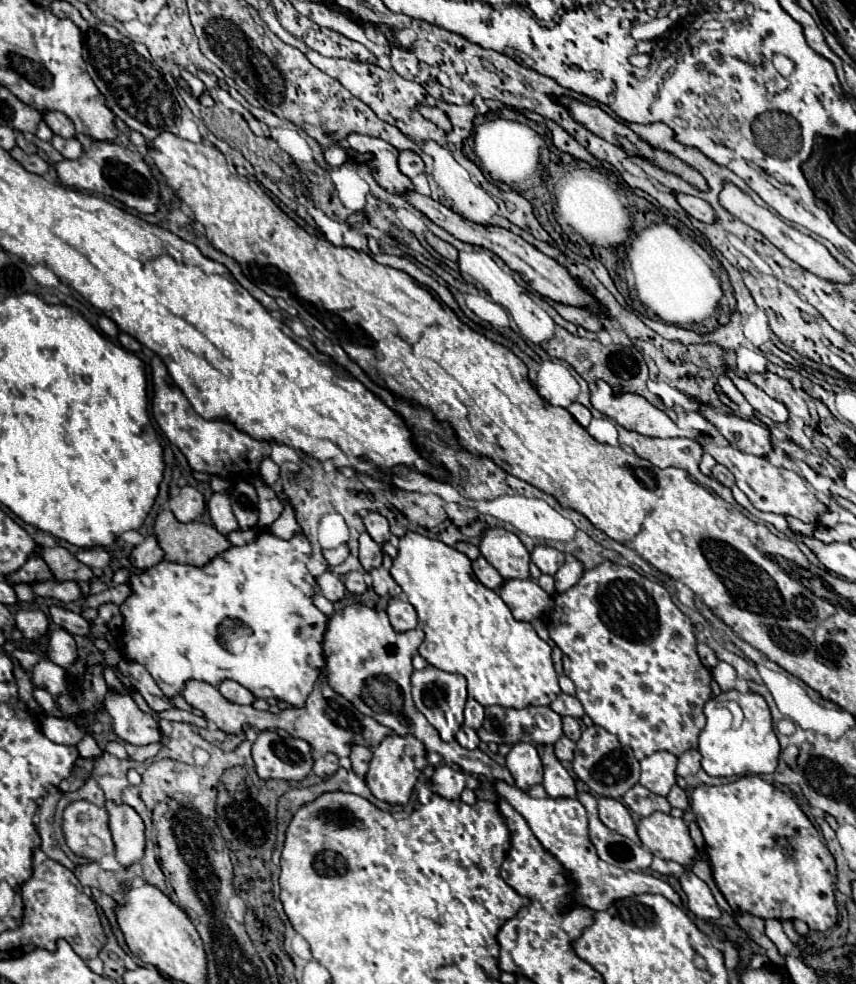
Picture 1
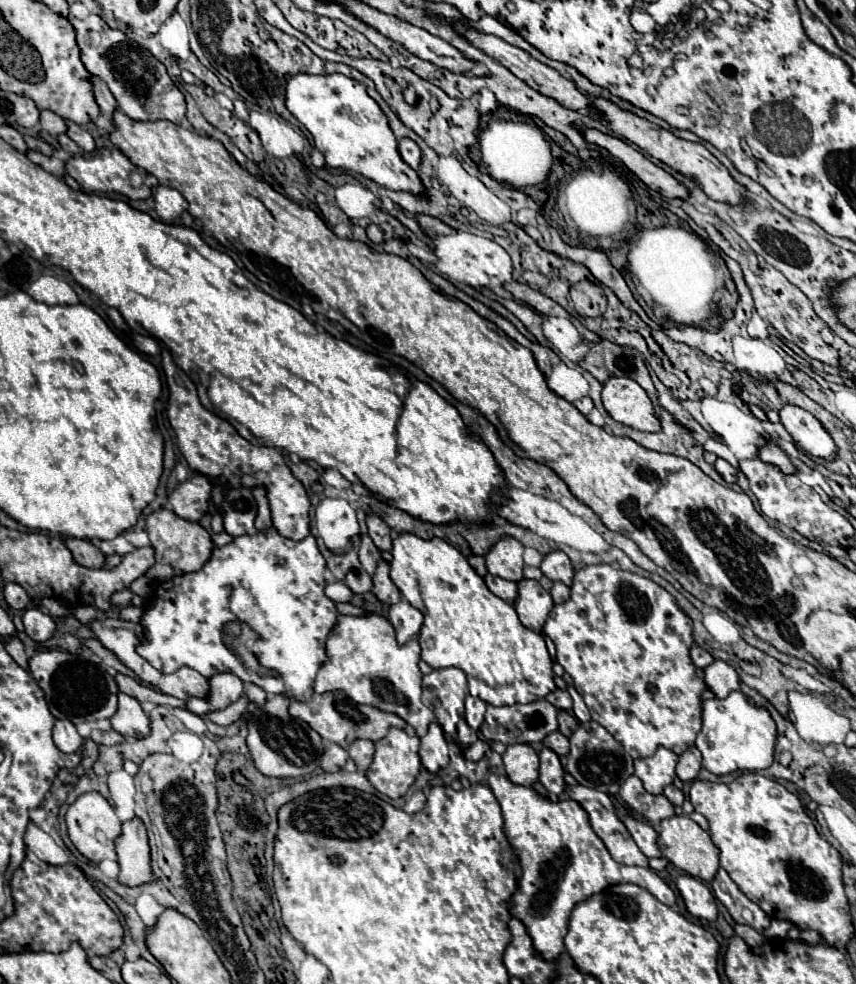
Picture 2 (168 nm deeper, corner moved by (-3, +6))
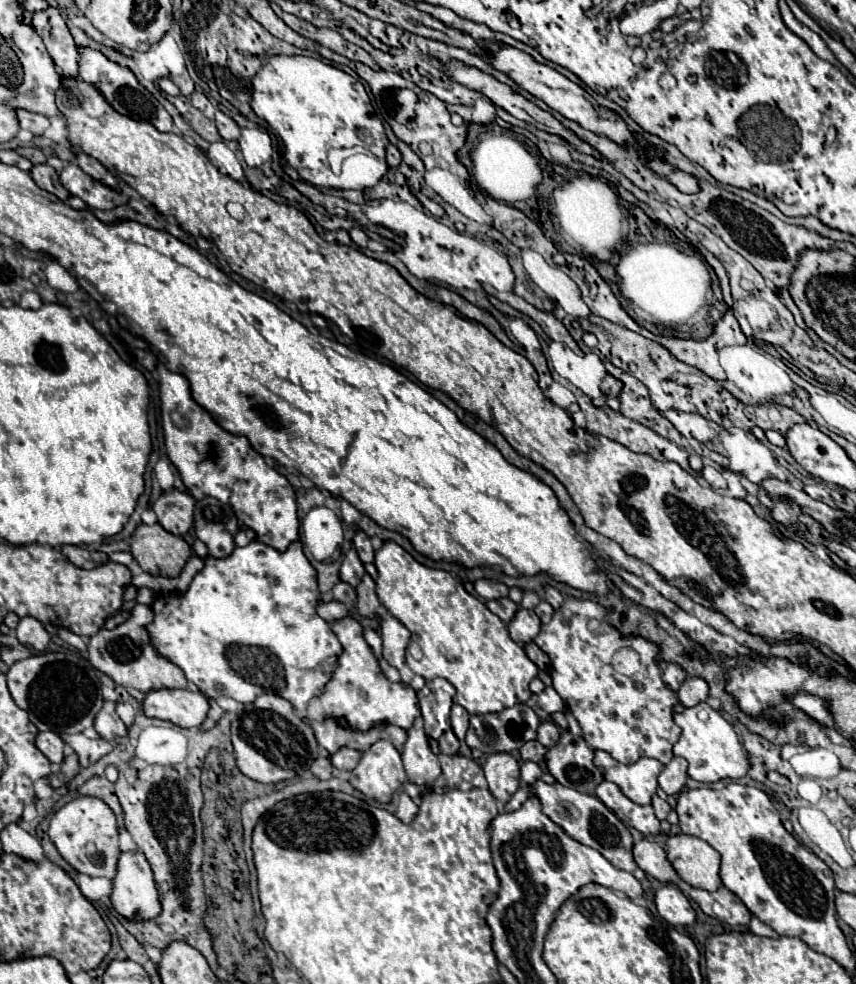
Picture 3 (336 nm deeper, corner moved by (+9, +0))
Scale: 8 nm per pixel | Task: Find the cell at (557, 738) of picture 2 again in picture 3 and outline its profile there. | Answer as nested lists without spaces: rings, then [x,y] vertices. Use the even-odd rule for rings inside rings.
[[[528,741],[520,749],[520,757],[524,761],[534,761],[534,763],[540,763],[540,765],[544,763],[544,753],[546,753],[546,747],[540,741]]]

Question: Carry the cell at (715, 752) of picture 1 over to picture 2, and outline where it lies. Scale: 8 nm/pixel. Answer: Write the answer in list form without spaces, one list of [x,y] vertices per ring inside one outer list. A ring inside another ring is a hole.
[[[732,691],[726,699],[710,699],[702,705],[702,729],[696,737],[696,747],[702,753],[702,765],[716,775],[732,771],[760,771],[768,769],[774,761],[776,723],[768,709],[754,705],[742,691]],[[720,703],[724,711],[720,711]]]

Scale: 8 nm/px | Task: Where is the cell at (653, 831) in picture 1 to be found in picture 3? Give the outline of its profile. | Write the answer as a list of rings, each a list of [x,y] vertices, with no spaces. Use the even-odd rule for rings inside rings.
[[[668,835],[668,859],[678,875],[692,887],[716,891],[720,881],[720,853],[698,837]]]

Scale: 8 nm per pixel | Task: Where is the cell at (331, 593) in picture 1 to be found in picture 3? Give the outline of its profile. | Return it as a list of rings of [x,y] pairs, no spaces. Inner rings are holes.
[[[338,601],[320,603],[320,605],[318,605],[318,615],[320,615],[324,621],[334,623],[334,621],[346,617],[346,615],[348,615],[348,609],[346,609],[346,605],[342,605],[342,603],[338,603]]]

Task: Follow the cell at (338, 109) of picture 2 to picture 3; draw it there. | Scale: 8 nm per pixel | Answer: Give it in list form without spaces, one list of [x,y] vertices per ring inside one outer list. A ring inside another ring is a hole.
[[[272,55],[252,77],[250,107],[282,139],[284,159],[298,171],[302,181],[332,189],[366,189],[380,181],[380,177],[338,177],[330,171],[326,159],[332,147],[360,145],[386,163],[384,151],[388,139],[384,125],[376,117],[364,85],[346,71],[312,57]]]

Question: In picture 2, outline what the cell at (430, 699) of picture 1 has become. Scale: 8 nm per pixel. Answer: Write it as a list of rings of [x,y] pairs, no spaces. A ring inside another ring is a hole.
[[[432,669],[422,677],[422,703],[434,711],[438,723],[450,735],[456,735],[456,723],[464,717],[466,693],[467,677],[462,669]]]

